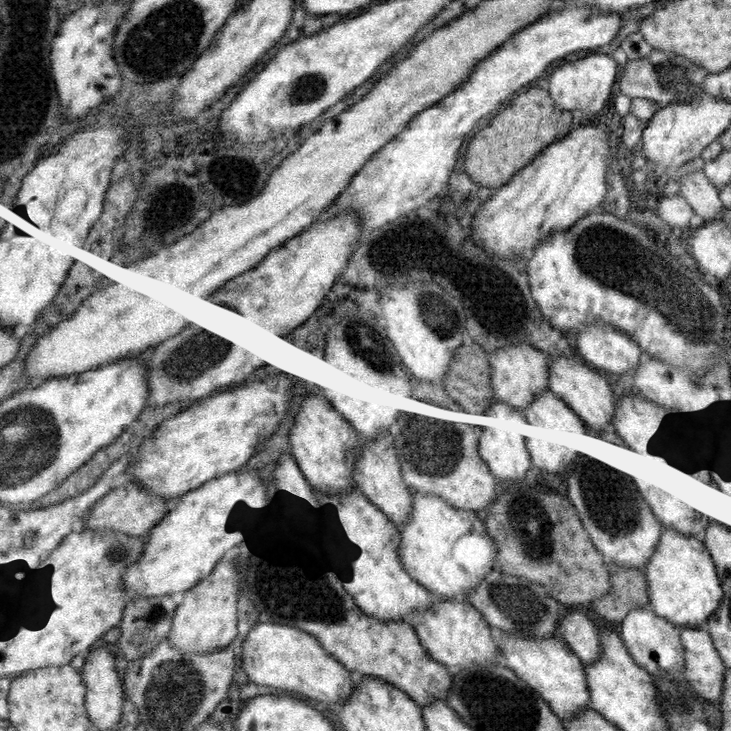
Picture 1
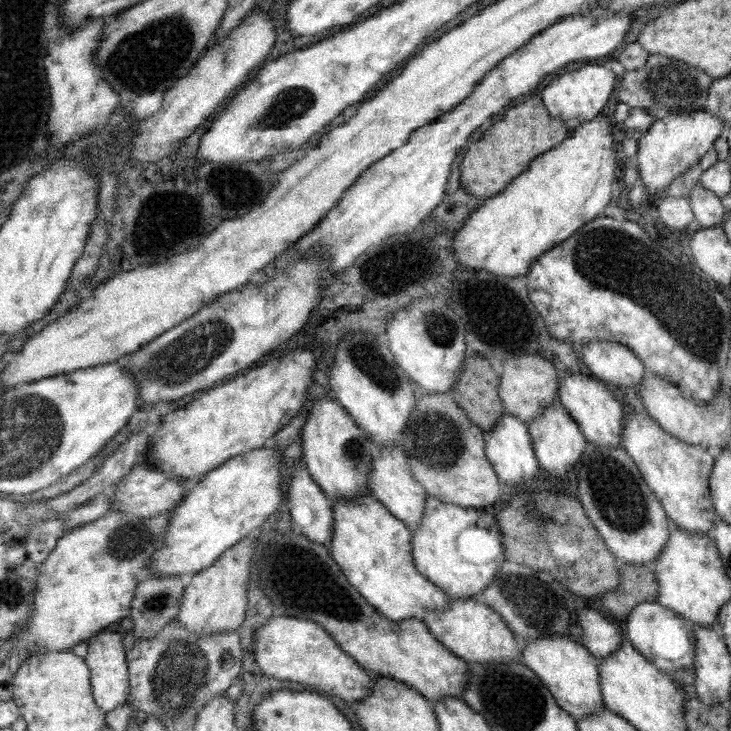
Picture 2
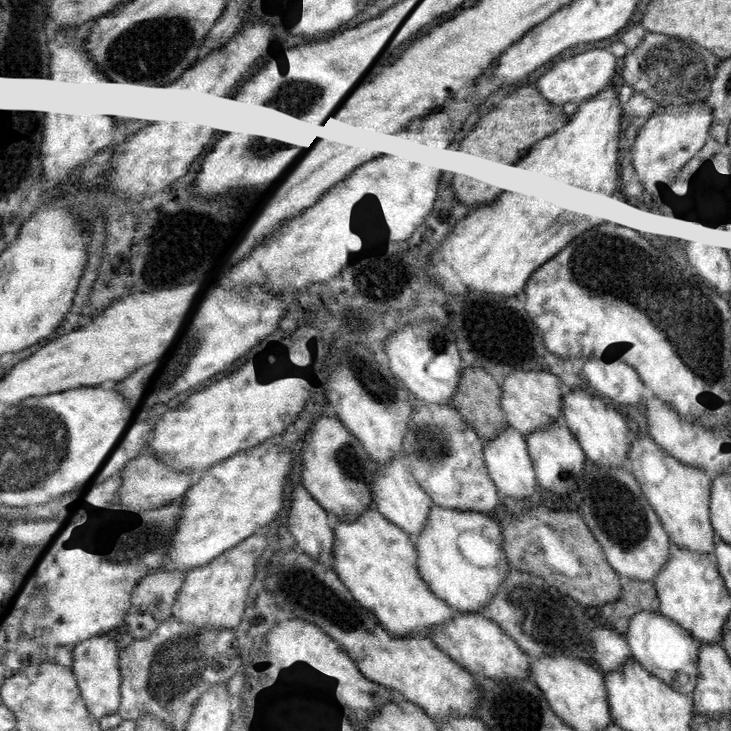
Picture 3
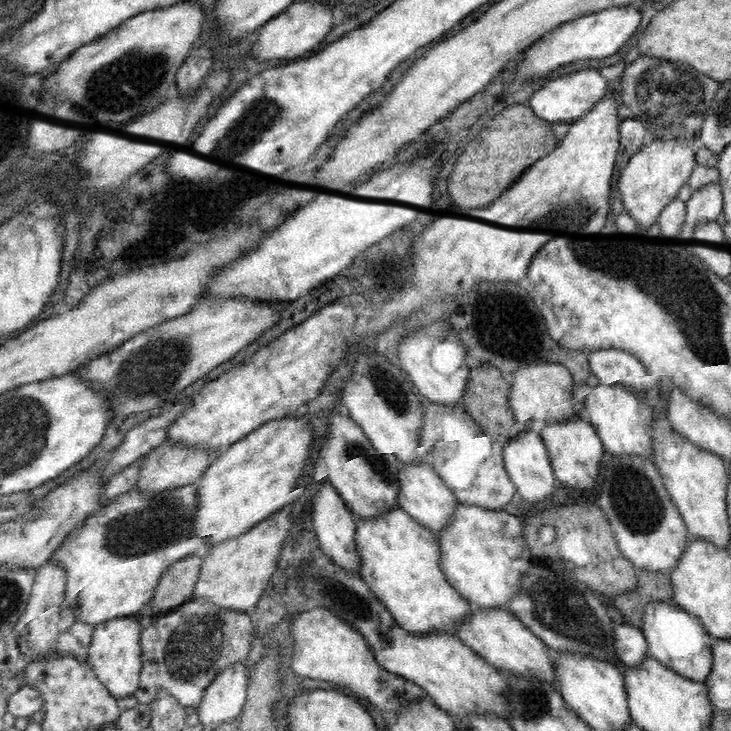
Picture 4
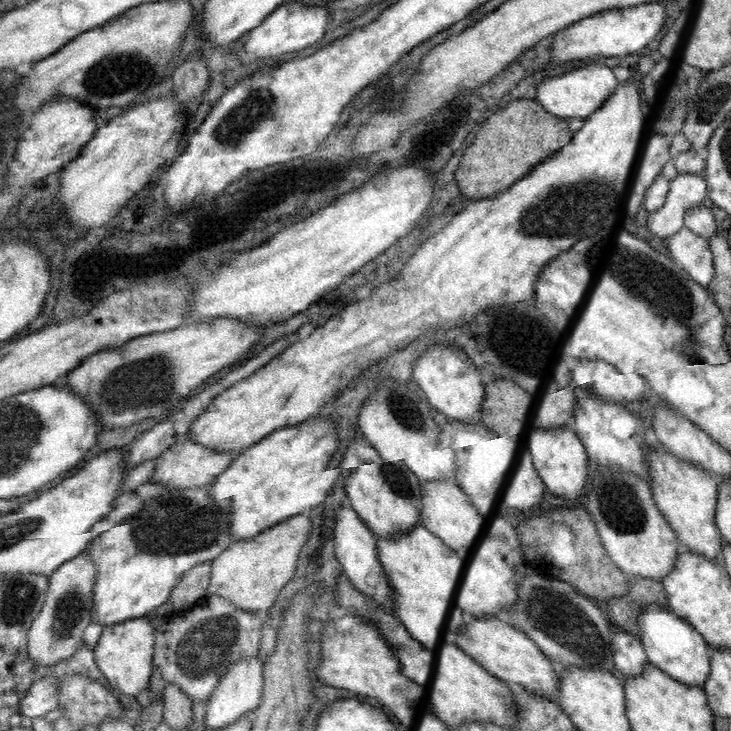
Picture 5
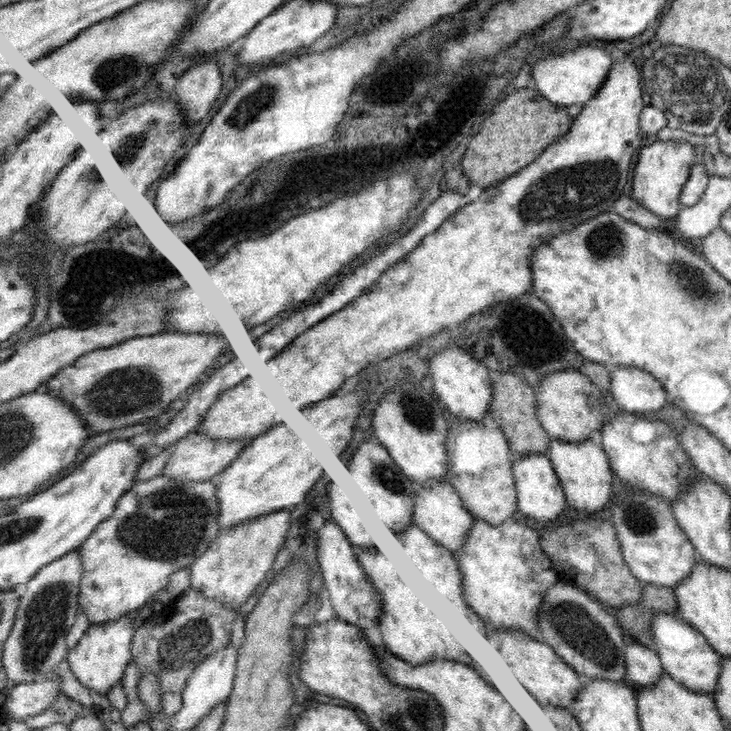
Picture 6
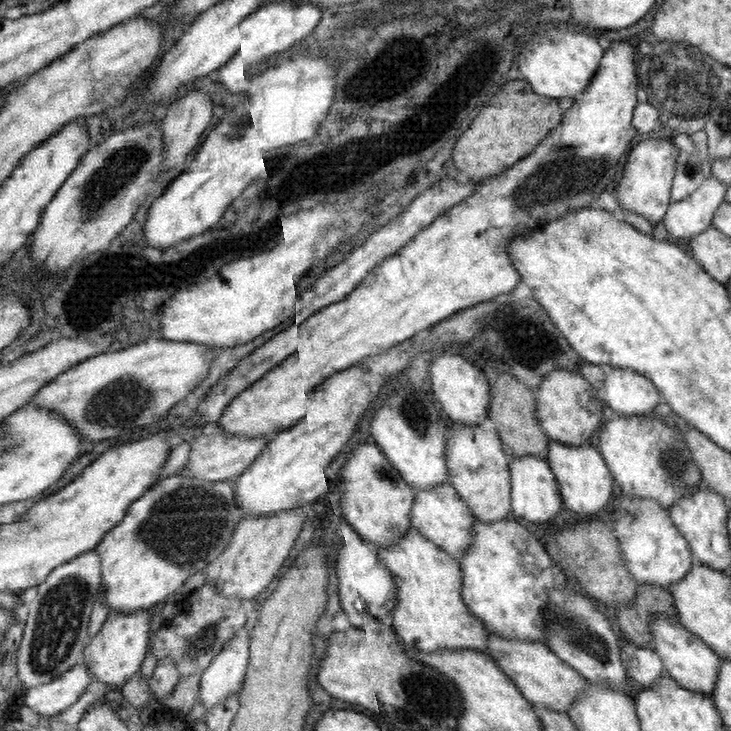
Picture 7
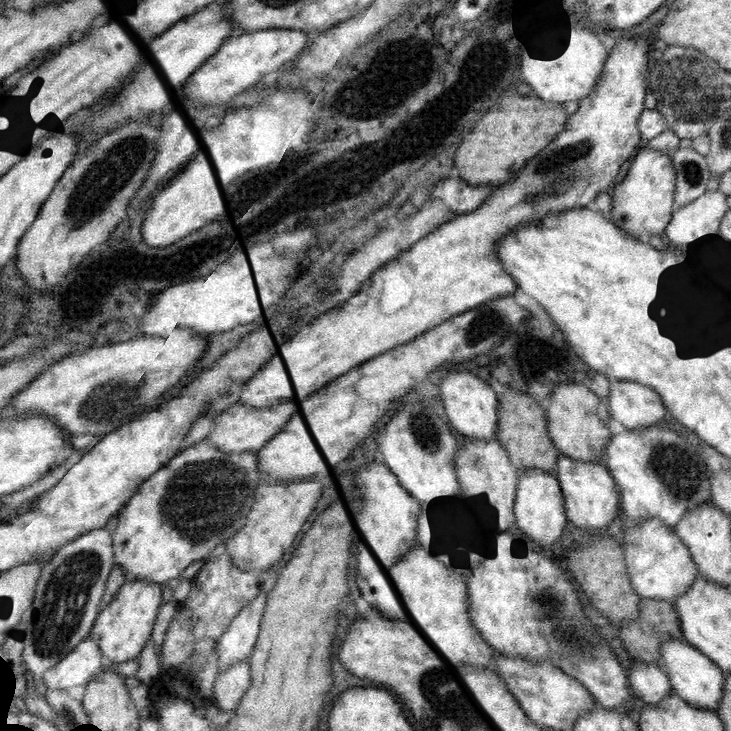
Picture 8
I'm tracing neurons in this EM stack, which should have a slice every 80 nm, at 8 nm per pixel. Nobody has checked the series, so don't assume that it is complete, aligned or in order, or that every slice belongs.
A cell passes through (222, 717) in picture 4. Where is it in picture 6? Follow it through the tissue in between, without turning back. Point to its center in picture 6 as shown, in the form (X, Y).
(212, 684)

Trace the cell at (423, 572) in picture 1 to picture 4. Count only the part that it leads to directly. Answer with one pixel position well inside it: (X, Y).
(485, 554)

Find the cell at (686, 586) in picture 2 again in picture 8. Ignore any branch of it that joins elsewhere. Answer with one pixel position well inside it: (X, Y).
(712, 619)

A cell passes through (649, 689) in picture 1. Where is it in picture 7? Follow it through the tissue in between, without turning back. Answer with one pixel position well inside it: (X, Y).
(683, 729)

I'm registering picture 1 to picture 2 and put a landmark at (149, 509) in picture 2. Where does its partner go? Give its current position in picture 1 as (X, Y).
(145, 518)

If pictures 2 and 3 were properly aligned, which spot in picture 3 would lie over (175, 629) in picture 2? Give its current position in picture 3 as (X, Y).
(167, 636)

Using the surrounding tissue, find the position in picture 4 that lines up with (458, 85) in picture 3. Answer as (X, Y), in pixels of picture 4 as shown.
(455, 105)

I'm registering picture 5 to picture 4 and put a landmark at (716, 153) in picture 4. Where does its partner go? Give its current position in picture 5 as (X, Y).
(698, 139)

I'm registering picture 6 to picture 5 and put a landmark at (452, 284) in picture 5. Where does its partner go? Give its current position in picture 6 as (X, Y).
(459, 273)

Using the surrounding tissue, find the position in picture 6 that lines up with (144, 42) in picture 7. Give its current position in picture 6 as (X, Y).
(149, 26)

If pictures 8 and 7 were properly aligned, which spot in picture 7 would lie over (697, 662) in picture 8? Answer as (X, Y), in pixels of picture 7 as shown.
(698, 654)

